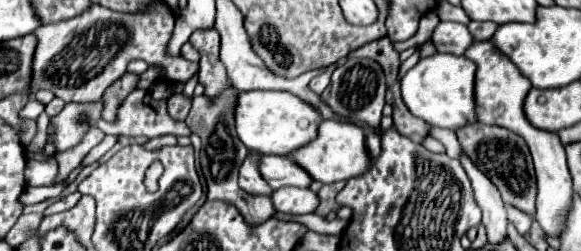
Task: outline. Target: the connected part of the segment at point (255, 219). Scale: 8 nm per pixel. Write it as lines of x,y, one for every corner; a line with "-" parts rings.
232,84
226,90
222,90
222,94
218,94
218,98
216,96
210,98
206,94
194,96
186,124
190,126
190,130
194,134
198,134
202,138
200,166
202,166
202,172
204,172
204,178
206,178
206,184
208,184
208,200
230,202
240,210
240,214
246,218
246,222
258,224
258,222
264,222
268,216
274,214
274,206
272,206
270,196
246,194
238,186
238,168
242,166
248,150
236,134
236,122
234,122
236,102
238,102
238,90
234,90

